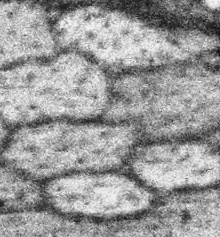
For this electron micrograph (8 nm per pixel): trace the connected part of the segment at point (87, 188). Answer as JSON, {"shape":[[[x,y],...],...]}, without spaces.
{"shape":[[[78,171],[44,181],[48,187],[48,206],[64,215],[83,215],[94,219],[116,219],[138,215],[160,203],[162,195],[148,189],[146,183],[126,171]]]}

